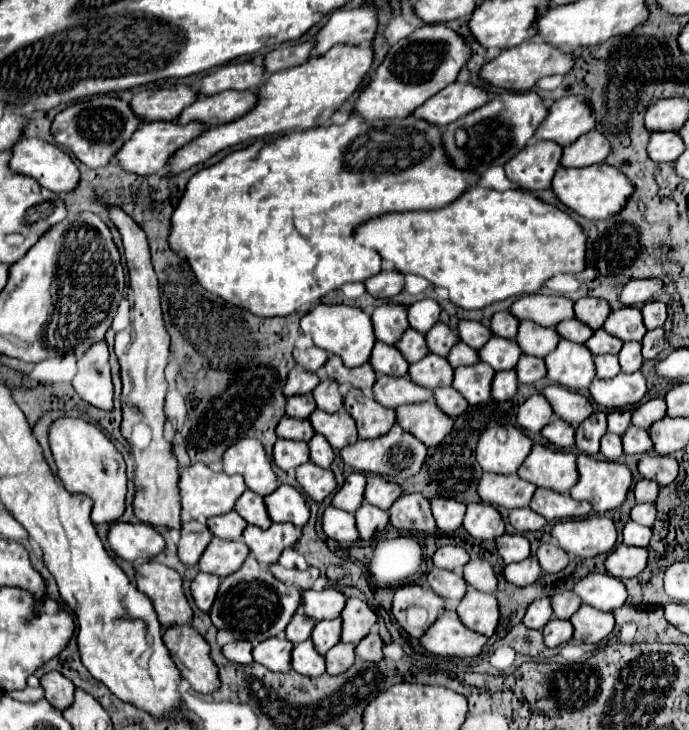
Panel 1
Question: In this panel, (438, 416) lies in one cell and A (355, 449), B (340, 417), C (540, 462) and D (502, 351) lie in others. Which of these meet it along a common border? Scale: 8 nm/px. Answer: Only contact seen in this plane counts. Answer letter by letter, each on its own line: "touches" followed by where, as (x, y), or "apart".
A: touches (412, 434)
B: apart
C: apart
D: apart

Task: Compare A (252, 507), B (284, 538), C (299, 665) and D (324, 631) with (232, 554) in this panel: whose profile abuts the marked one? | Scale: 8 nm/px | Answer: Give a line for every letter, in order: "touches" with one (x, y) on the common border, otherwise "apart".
A: apart
B: touches (246, 544)
C: apart
D: apart

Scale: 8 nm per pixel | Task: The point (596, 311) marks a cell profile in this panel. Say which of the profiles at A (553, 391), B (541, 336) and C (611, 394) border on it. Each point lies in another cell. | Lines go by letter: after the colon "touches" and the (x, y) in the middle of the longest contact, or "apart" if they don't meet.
A: apart
B: apart
C: apart

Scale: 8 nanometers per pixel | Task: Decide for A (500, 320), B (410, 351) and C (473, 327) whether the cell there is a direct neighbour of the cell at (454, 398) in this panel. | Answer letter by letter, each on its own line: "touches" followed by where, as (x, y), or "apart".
A: apart
B: apart
C: apart

